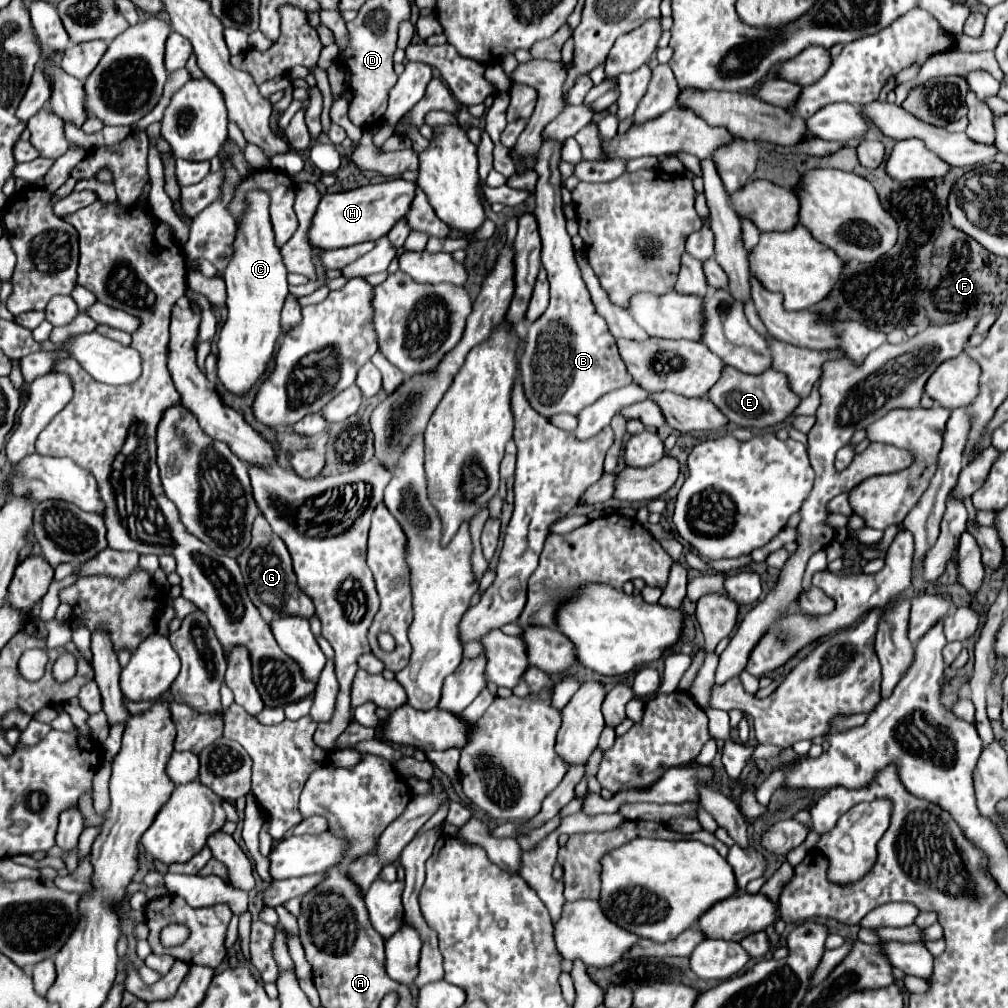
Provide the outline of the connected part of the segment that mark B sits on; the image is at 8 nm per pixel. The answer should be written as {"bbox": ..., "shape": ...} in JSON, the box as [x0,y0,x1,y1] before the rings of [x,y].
{"bbox":[519,142,631,418],"shape":[[[545,142],[539,150],[539,162],[535,166],[539,182],[535,190],[537,200],[533,214],[537,214],[541,230],[541,266],[549,274],[551,302],[549,308],[529,324],[523,354],[519,356],[525,396],[529,404],[545,418],[551,418],[557,412],[577,414],[603,394],[631,384],[631,376],[619,356],[617,340],[611,336],[607,322],[595,312],[589,290],[585,288],[579,266],[575,262],[575,250],[571,236],[565,230],[565,216],[561,210],[559,162],[561,144]]]}

